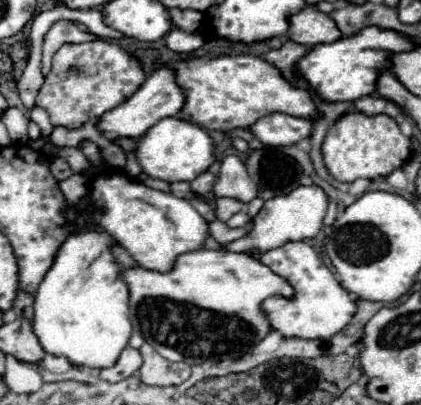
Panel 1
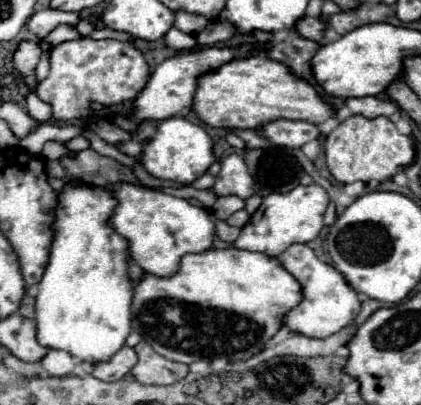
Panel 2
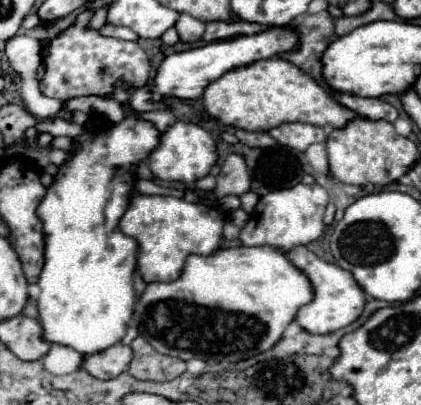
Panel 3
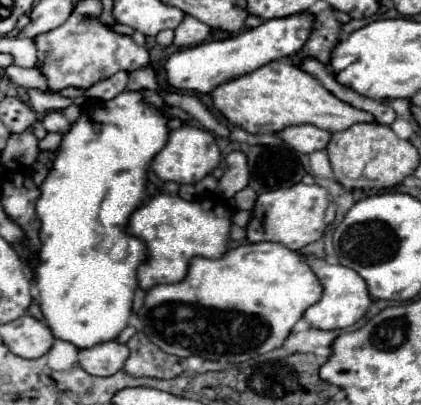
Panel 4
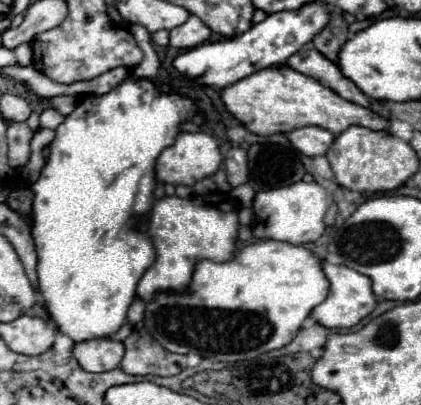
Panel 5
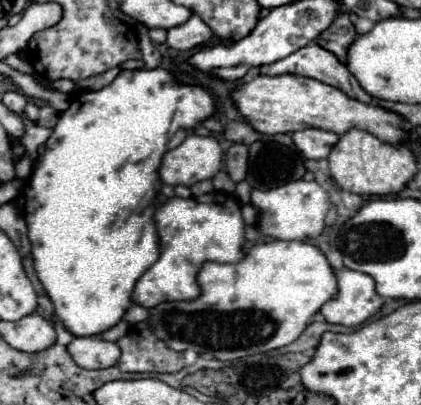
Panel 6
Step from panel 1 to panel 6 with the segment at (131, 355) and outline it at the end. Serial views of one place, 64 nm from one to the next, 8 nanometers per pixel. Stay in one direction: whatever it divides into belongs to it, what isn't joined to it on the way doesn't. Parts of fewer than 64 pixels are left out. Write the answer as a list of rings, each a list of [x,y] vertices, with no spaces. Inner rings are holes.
[[[82,336],[74,338],[66,346],[68,354],[72,360],[88,370],[98,370],[98,368],[110,368],[118,362],[120,358],[120,348],[116,342],[102,340],[100,336]]]

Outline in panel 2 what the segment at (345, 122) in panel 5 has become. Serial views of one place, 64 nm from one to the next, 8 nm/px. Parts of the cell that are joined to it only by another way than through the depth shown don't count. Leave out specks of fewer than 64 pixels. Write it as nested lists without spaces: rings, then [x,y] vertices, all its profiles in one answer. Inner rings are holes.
[[[250,56],[242,60],[232,60],[224,64],[214,74],[204,74],[198,78],[198,90],[192,108],[198,118],[214,128],[250,128],[258,130],[272,120],[306,120],[312,124],[322,124],[324,120],[336,116],[336,108],[324,102],[312,84],[292,74],[292,70],[268,56]]]

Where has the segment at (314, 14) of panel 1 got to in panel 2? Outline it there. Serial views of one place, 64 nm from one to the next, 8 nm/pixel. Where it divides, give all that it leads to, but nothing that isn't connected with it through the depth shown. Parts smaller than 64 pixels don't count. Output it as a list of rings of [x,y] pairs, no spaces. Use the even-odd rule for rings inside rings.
[[[304,16],[302,20],[298,20],[296,28],[304,38],[310,38],[310,40],[316,40],[316,42],[320,42],[324,38],[324,32],[326,32],[326,26],[322,24],[322,20],[312,18],[312,16]]]

